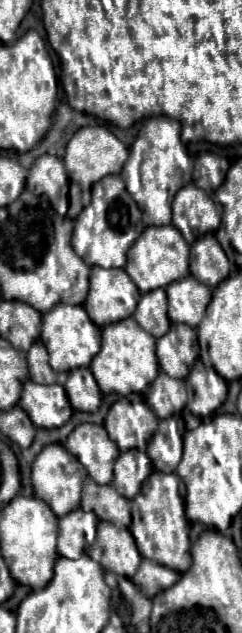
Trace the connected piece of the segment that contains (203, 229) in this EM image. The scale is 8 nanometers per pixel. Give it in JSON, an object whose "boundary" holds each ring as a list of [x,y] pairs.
{"boundary":[[[194,184],[178,190],[172,202],[172,224],[182,232],[188,244],[220,228],[220,214],[212,198]]]}

